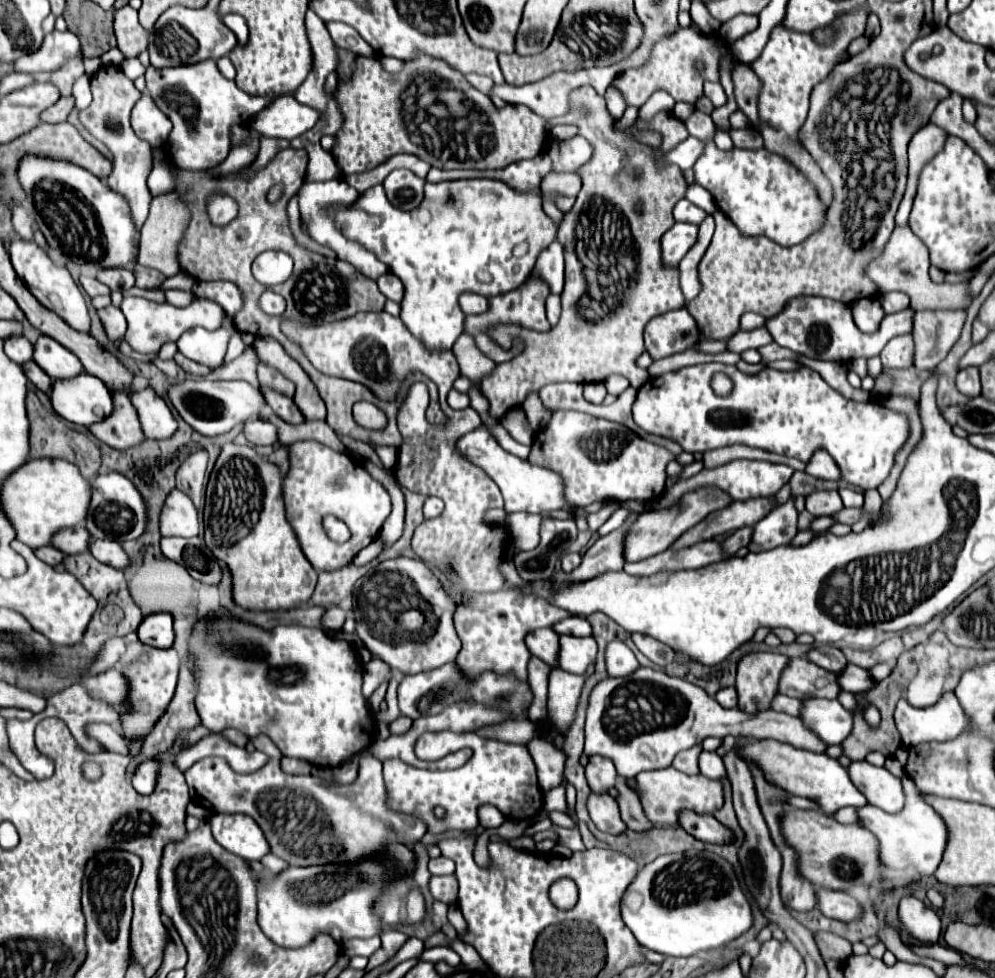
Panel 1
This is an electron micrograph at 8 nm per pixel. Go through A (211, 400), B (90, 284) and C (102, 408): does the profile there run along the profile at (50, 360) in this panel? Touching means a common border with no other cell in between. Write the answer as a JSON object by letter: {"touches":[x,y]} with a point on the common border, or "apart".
{"A":"apart","B":"apart","C":{"touches":[71,379]}}

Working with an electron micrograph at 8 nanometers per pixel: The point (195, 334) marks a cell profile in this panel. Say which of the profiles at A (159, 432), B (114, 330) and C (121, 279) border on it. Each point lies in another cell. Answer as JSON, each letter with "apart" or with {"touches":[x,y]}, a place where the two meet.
{"A":"apart","B":"apart","C":"apart"}

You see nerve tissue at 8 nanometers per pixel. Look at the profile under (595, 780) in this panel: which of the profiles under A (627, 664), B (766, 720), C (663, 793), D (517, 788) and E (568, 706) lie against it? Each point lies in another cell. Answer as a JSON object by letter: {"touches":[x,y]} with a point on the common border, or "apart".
{"A":"apart","B":{"touches":[610,759]},"C":"apart","D":"apart","E":"apart"}

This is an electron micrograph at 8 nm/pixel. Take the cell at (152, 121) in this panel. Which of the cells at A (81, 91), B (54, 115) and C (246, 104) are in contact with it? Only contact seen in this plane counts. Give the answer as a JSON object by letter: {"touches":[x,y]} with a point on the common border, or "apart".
{"A":"apart","B":"apart","C":{"touches":[164,113]}}

